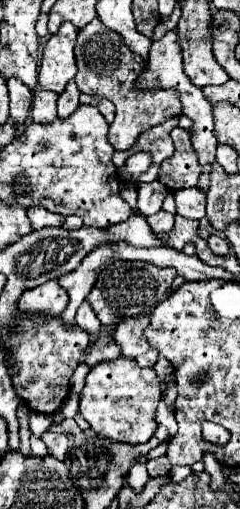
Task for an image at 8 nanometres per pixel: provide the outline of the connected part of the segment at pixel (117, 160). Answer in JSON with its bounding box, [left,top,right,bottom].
[113,117,179,181]

